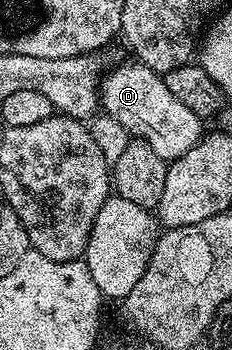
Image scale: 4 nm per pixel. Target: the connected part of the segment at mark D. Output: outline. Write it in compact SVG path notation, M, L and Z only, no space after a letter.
M131 62L131 64L122 64L119 68L112 69L110 77L108 76L109 72L100 84L101 111L103 113L106 111L120 127L134 132L130 134L137 134L147 144L150 144L152 150L156 150L156 154L160 154L162 160L169 162L180 158L180 154L188 154L188 150L192 150L192 146L196 146L202 139L204 135L203 117L192 114L192 110L188 110L188 106L184 106L184 102L180 102L180 98L176 98L172 90L168 90L165 79L159 73L143 64Z

